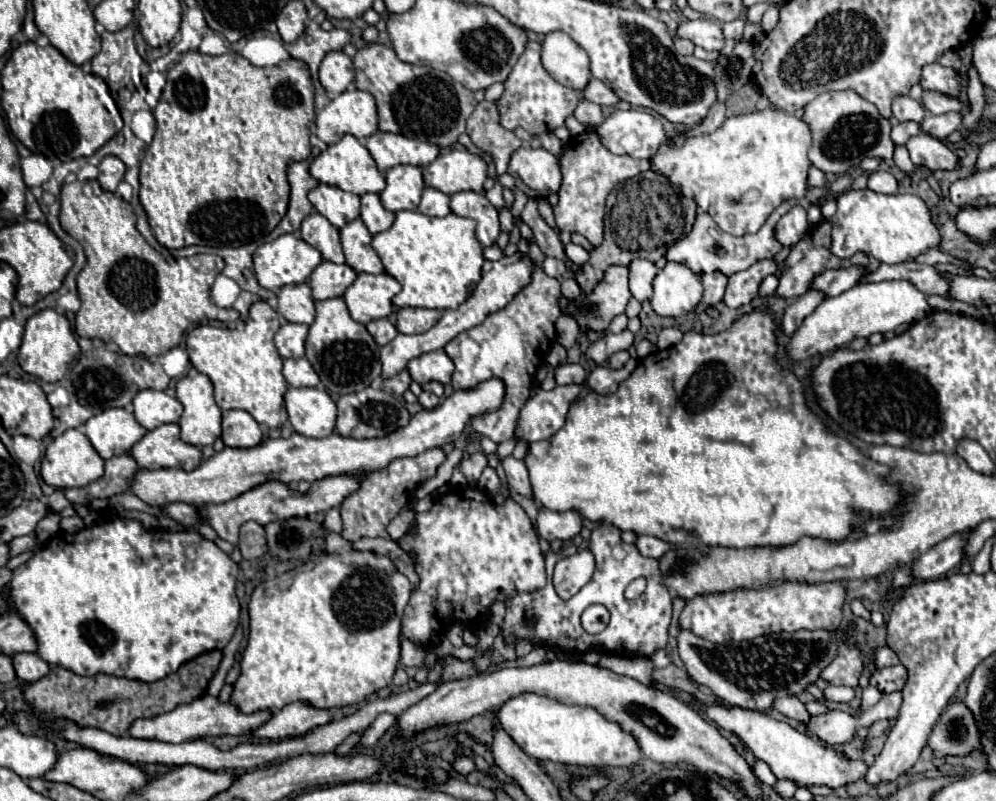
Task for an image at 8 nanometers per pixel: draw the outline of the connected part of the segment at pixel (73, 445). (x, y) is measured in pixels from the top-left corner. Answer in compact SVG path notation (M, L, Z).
M79 428L65 430L61 436L57 436L47 446L45 458L41 462L41 478L45 480L45 484L59 488L59 490L67 490L67 488L87 486L101 476L103 476L103 458L99 458L97 450L91 446L91 442L83 430L79 430Z

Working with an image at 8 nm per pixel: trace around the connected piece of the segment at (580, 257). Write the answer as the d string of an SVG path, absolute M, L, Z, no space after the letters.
M573 242L565 244L565 254L567 254L567 258L569 258L573 264L577 264L577 266L583 266L583 262L587 262L587 252L585 252L581 246L573 244Z

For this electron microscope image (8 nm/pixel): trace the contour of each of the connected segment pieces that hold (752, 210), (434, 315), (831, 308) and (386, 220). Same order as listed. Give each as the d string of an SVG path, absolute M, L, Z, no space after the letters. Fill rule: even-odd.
M767 108L763 112L731 116L715 132L687 136L681 146L669 146L667 138L661 144L659 152L651 158L651 170L665 176L673 186L679 186L681 194L695 200L695 204L705 210L723 232L745 236L757 232L783 200L805 198L807 170L811 166L807 158L809 148L811 130L807 130L807 124L801 118L783 110Z
M401 308L397 312L397 330L401 334L421 334L427 332L441 318L439 310L427 308Z
M889 280L889 282L861 282L851 290L825 298L811 316L805 318L803 326L793 334L789 344L789 356L795 362L807 360L815 354L823 354L849 344L857 336L871 336L875 332L885 334L901 324L913 324L923 320L931 312L927 296L915 288L909 280Z
M363 194L361 196L361 220L365 222L371 234L379 234L393 224L395 214L383 208L379 194Z

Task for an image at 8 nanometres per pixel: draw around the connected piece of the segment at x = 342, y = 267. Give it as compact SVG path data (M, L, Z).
M323 260L309 276L309 286L315 300L339 298L355 282L357 272L347 264L333 264Z

